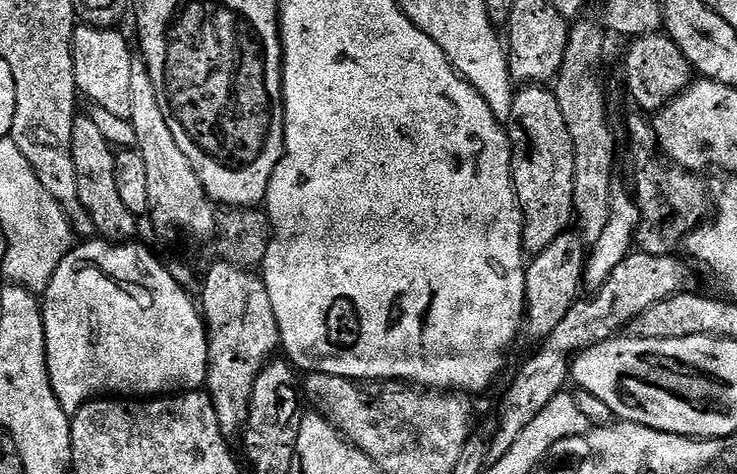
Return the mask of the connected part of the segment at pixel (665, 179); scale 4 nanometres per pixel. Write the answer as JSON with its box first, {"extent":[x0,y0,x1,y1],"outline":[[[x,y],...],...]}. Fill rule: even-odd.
{"extent":[628,114,710,256],"outline":[[[636,114],[636,117],[628,124],[629,130],[632,131],[632,140],[636,143],[636,192],[634,191],[634,199],[640,211],[640,224],[636,228],[634,244],[639,251],[646,254],[671,256],[674,252],[672,247],[679,242],[680,235],[687,228],[696,230],[701,227],[702,221],[705,219],[705,217],[703,218],[704,211],[709,211],[710,208],[710,194],[706,189],[706,184],[700,181],[703,179],[699,175],[687,172],[684,168],[669,166],[666,163],[665,157],[658,154],[653,125],[649,121],[647,124],[643,119],[647,120],[643,115]]]}

